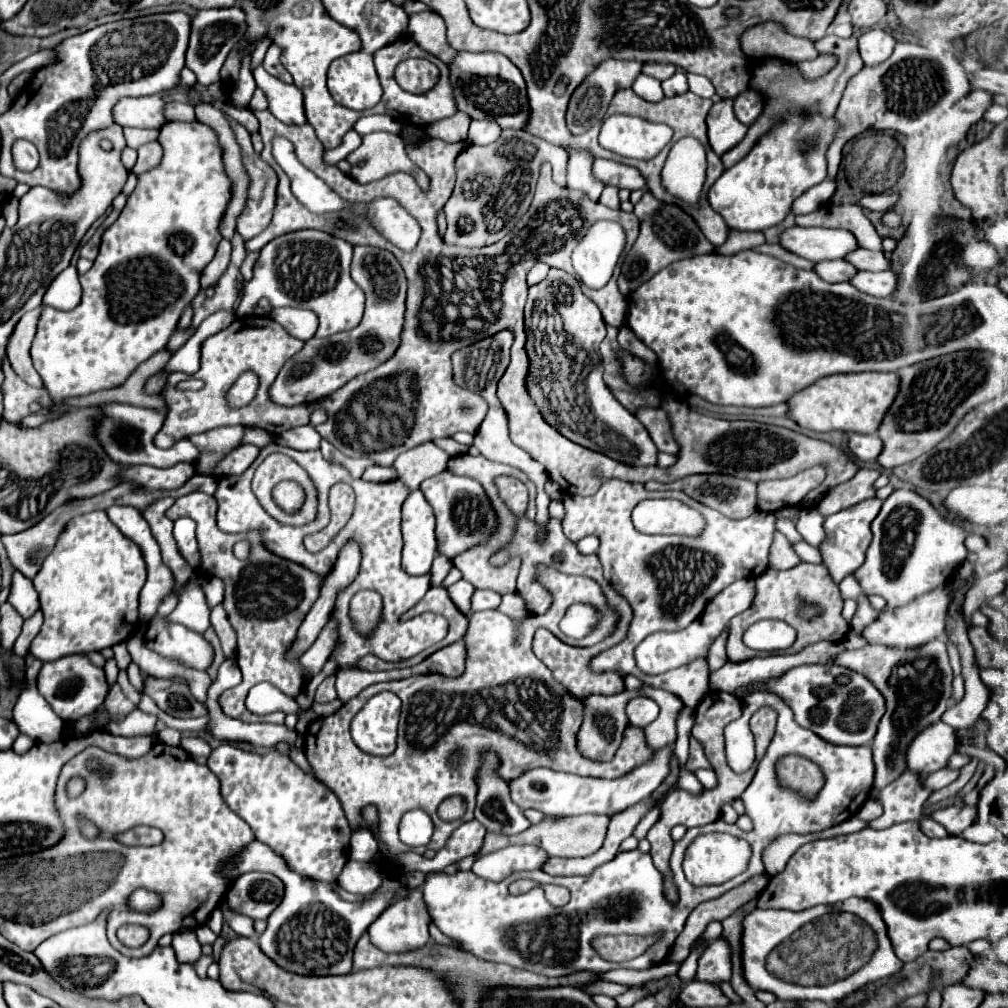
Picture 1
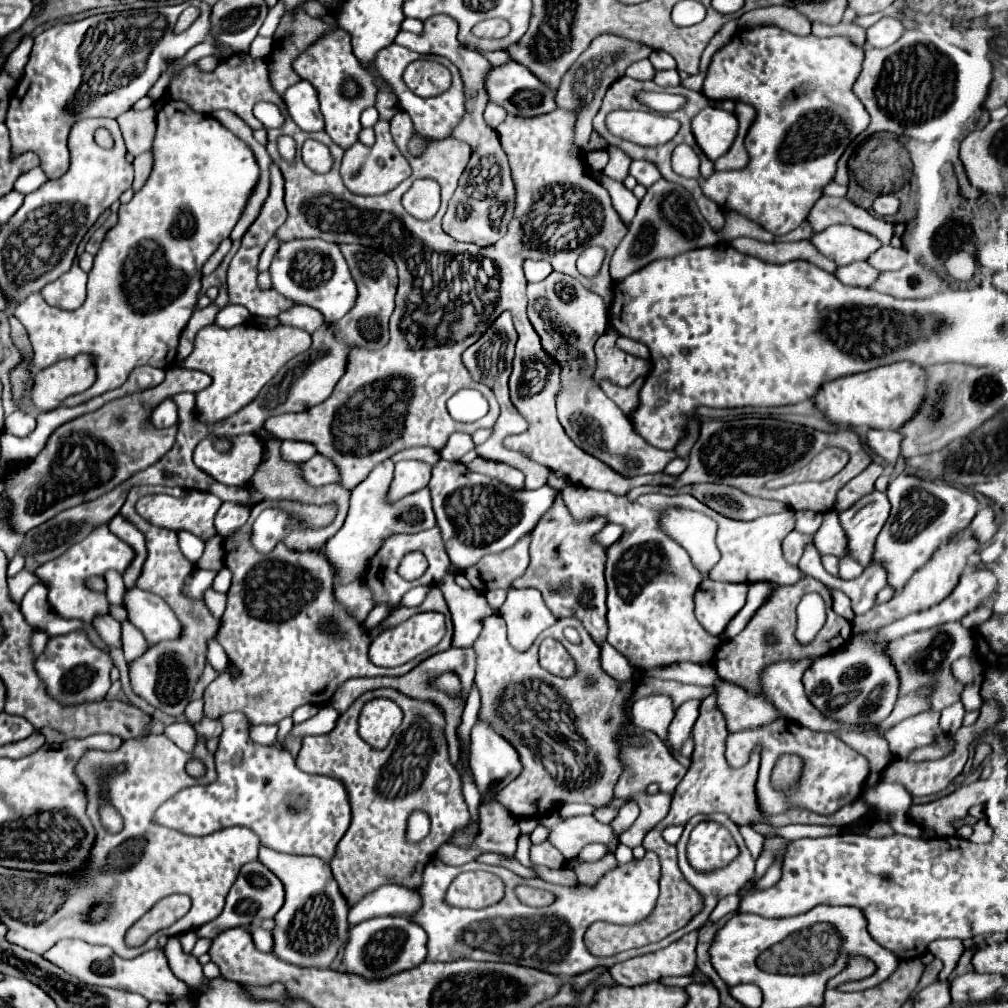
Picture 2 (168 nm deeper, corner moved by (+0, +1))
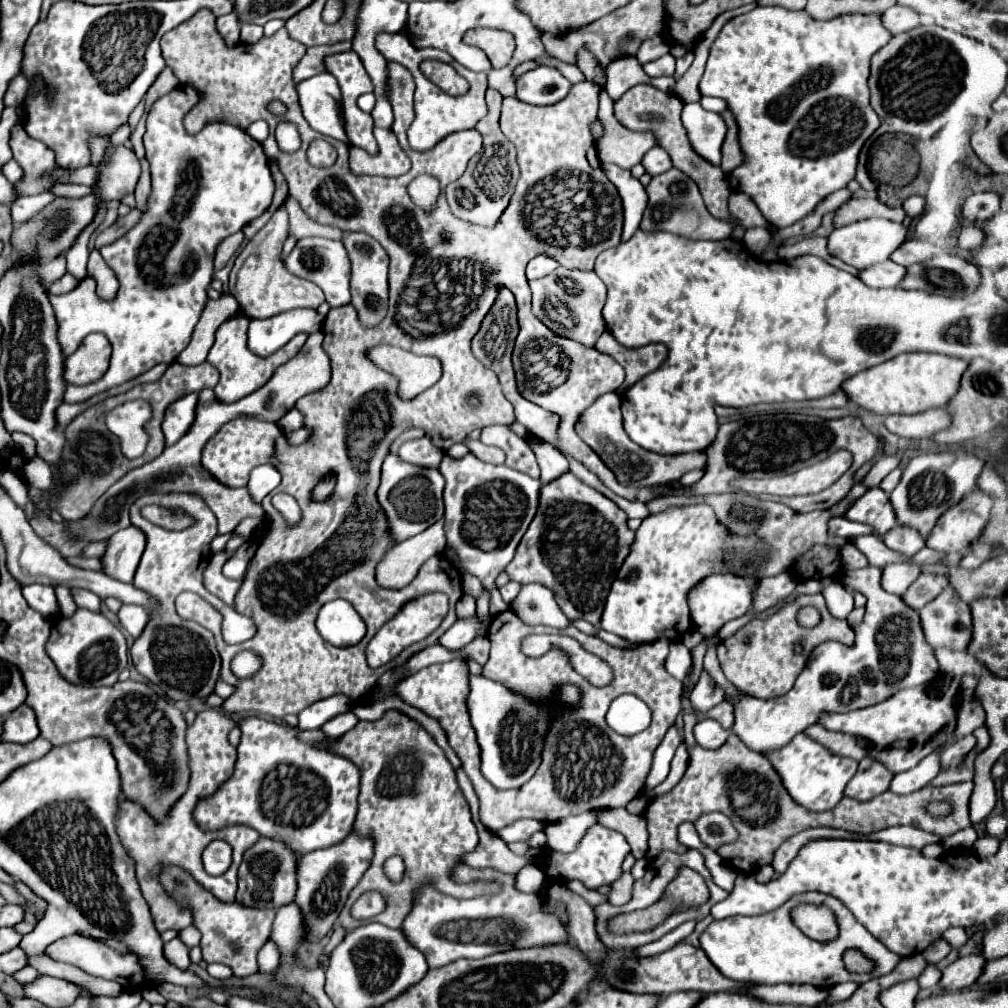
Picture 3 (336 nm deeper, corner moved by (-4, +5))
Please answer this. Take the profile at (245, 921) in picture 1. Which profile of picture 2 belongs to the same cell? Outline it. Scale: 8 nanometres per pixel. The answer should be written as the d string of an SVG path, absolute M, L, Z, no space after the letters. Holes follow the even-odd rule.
M250 926L252 930L252 938L254 938L254 944L260 952L272 952L272 932L260 928L260 926Z

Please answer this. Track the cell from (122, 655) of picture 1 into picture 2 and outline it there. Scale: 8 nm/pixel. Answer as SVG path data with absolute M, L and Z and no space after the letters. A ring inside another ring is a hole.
M102 614L96 616L92 620L94 630L98 632L98 636L108 644L108 646L120 646L120 622L114 620L110 614Z

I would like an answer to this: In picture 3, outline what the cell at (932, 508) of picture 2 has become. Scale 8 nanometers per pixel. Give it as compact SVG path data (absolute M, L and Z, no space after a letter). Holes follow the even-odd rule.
M926 452L914 456L902 472L900 484L892 490L890 500L900 526L914 528L924 540L930 536L930 528L938 522L942 512L948 512L958 500L966 498L978 488L978 476L984 462L972 452Z

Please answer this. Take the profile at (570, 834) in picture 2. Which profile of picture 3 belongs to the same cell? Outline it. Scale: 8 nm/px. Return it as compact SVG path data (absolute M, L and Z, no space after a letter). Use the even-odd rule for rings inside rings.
M594 824L590 832L582 838L582 844L570 854L558 854L552 850L542 850L540 856L540 868L542 872L552 880L582 880L588 888L598 888L602 884L614 882L622 874L622 862L624 856L630 852L630 846L626 844L626 838L620 832L614 832L610 828L604 828L600 824Z

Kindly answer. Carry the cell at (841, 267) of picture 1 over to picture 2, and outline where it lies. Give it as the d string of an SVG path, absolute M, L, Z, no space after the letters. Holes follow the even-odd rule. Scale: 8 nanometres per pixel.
M854 262L854 264L848 264L848 266L842 266L836 270L836 276L838 280L842 280L844 284L848 286L864 286L864 288L870 288L878 276L882 272L874 266L870 266L868 262Z

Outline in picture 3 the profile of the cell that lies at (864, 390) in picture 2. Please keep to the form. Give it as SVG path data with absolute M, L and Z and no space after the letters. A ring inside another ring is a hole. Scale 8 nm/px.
M924 352L900 354L894 360L888 360L886 364L878 364L874 368L858 372L858 376L842 384L842 392L848 396L850 402L880 416L926 412L930 408L940 408L950 402L950 398L958 390L958 382L966 366L968 366L966 360L942 354L924 354Z

